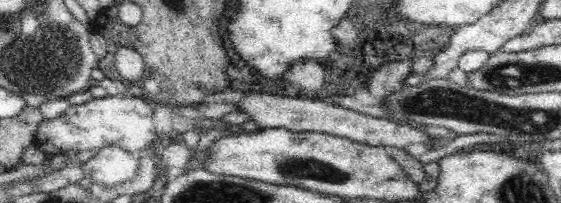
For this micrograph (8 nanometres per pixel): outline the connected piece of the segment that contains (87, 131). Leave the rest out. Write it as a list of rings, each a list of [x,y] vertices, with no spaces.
[[[143,94],[93,98],[82,105],[71,105],[68,113],[52,119],[44,118],[36,131],[34,145],[46,155],[60,155],[66,151],[90,151],[103,146],[120,146],[130,153],[137,153],[156,140],[153,115],[152,104]]]

